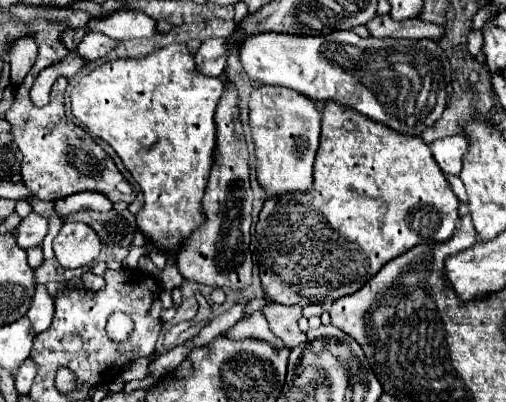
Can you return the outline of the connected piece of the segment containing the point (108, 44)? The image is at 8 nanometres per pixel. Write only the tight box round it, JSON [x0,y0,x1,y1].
[77,34,119,60]

